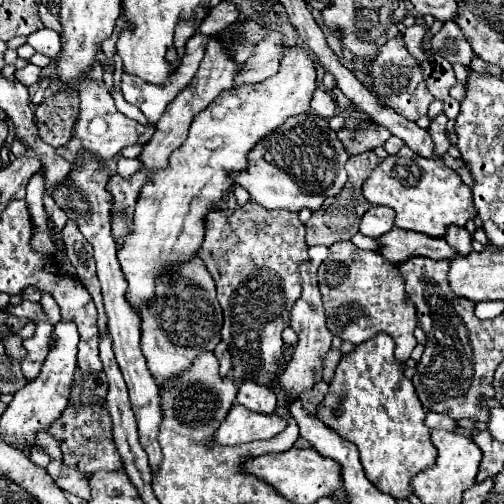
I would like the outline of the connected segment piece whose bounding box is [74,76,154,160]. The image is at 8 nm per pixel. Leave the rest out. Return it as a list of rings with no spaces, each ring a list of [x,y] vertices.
[[[84,80],[84,88],[80,88],[80,116],[74,128],[74,136],[82,138],[82,150],[88,150],[98,160],[110,160],[114,158],[122,148],[132,144],[146,144],[152,138],[154,126],[138,124],[124,114],[120,114],[114,106],[114,100],[106,88],[106,84],[100,80]]]

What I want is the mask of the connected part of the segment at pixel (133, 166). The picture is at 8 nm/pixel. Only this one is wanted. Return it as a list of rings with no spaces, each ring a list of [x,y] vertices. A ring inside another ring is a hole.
[[[120,158],[117,161],[117,173],[122,176],[122,178],[130,178],[134,176],[138,170],[142,168],[142,164],[138,160],[128,160],[128,158]]]

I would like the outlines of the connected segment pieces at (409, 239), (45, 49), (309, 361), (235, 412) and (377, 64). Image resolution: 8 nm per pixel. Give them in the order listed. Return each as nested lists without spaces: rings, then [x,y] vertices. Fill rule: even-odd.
[[[392,228],[384,236],[380,236],[378,252],[392,264],[402,264],[412,256],[424,256],[432,260],[456,258],[456,252],[448,246],[444,238],[430,238],[424,234]]]
[[[42,28],[42,30],[34,32],[32,36],[28,36],[28,44],[36,52],[48,56],[50,60],[54,60],[56,52],[60,52],[60,36],[50,28]]]
[[[308,248],[310,262],[304,262],[298,266],[298,272],[304,280],[304,284],[302,284],[304,290],[302,290],[300,300],[294,304],[292,316],[290,316],[290,326],[298,334],[298,346],[294,350],[294,358],[290,360],[290,364],[286,366],[286,370],[280,376],[282,388],[286,392],[290,392],[292,396],[300,396],[304,390],[312,390],[314,382],[322,380],[322,356],[328,352],[330,342],[332,342],[332,334],[326,328],[326,316],[324,316],[322,298],[318,292],[318,276],[316,276],[318,266],[328,258],[328,254],[330,254],[328,248]]]
[[[234,404],[228,412],[226,420],[220,424],[220,428],[214,434],[214,440],[224,446],[236,446],[244,442],[254,442],[262,438],[272,438],[278,432],[282,432],[288,426],[284,418],[278,418],[276,414],[264,416],[256,414],[240,404]]]
[[[394,36],[392,40],[388,40],[384,44],[384,48],[380,48],[376,60],[372,62],[372,68],[368,70],[368,76],[372,78],[372,86],[374,86],[374,92],[380,100],[380,104],[384,104],[386,108],[396,110],[406,120],[416,122],[418,118],[426,116],[430,102],[434,102],[434,96],[428,92],[426,80],[420,72],[420,64],[406,50],[402,36]]]

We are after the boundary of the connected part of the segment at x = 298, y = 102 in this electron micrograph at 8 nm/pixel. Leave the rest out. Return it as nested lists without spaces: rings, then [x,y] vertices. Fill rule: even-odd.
[[[284,44],[284,52],[280,58],[280,70],[260,84],[246,84],[242,88],[232,88],[222,92],[204,112],[200,112],[188,132],[186,142],[170,154],[168,168],[156,170],[148,184],[140,188],[140,196],[134,208],[134,230],[124,238],[122,248],[118,250],[118,262],[128,280],[128,302],[140,310],[144,302],[154,300],[154,284],[156,278],[166,272],[166,268],[174,262],[190,260],[196,256],[202,240],[204,240],[204,216],[210,212],[210,204],[220,202],[224,194],[230,192],[232,172],[246,168],[246,154],[252,150],[258,140],[284,124],[286,118],[298,116],[310,110],[310,100],[316,90],[316,70],[312,56],[298,44]]]

